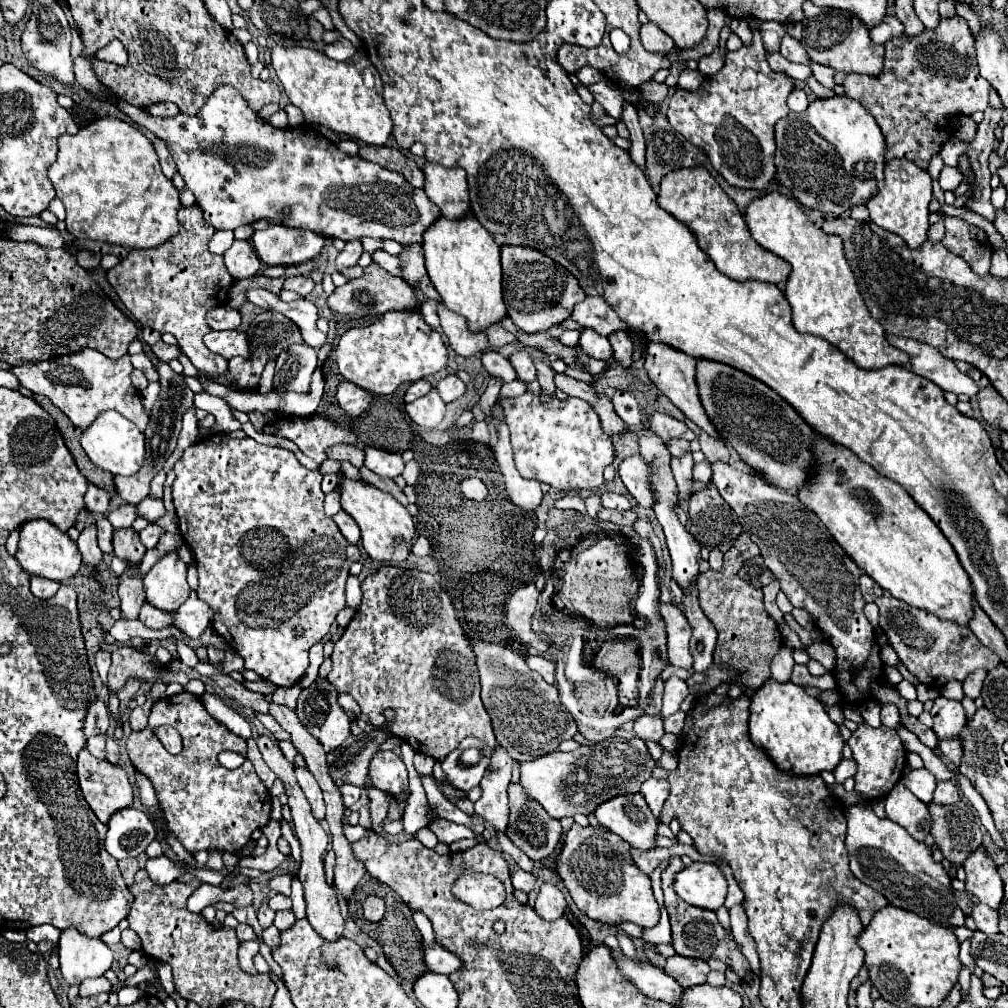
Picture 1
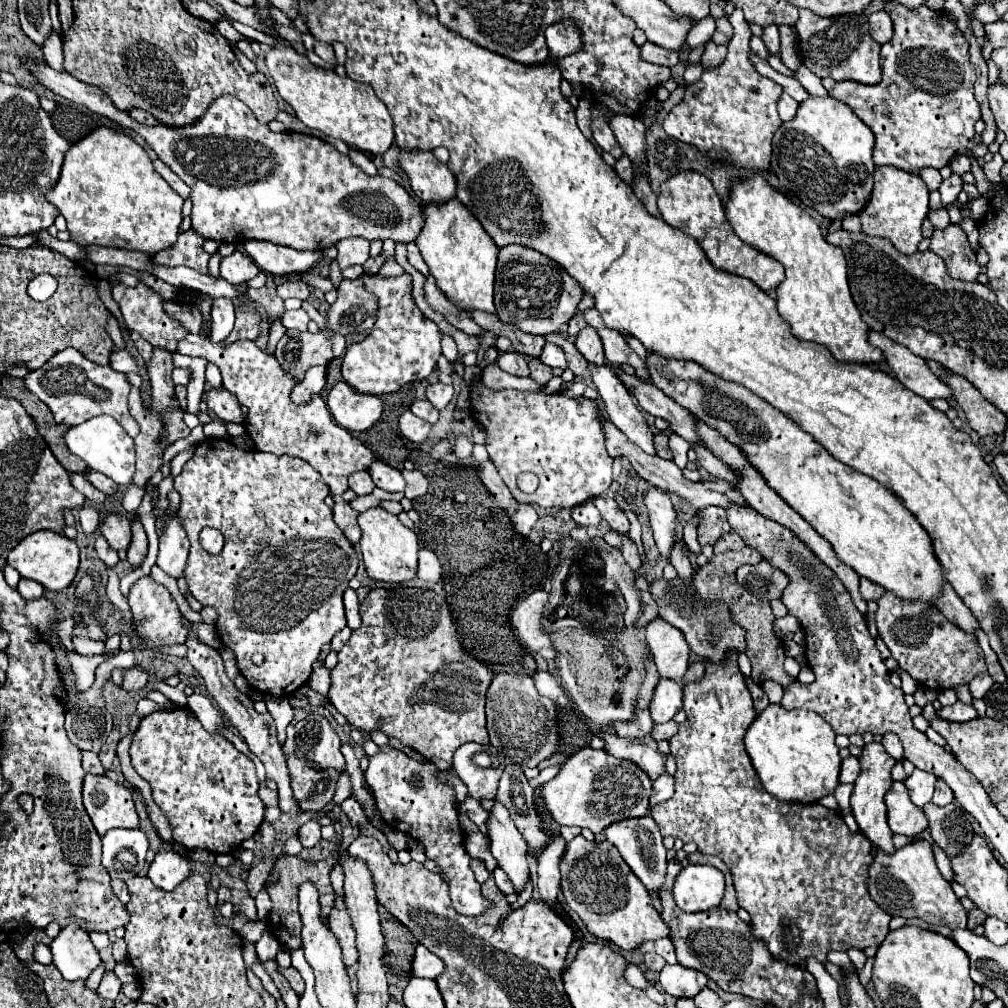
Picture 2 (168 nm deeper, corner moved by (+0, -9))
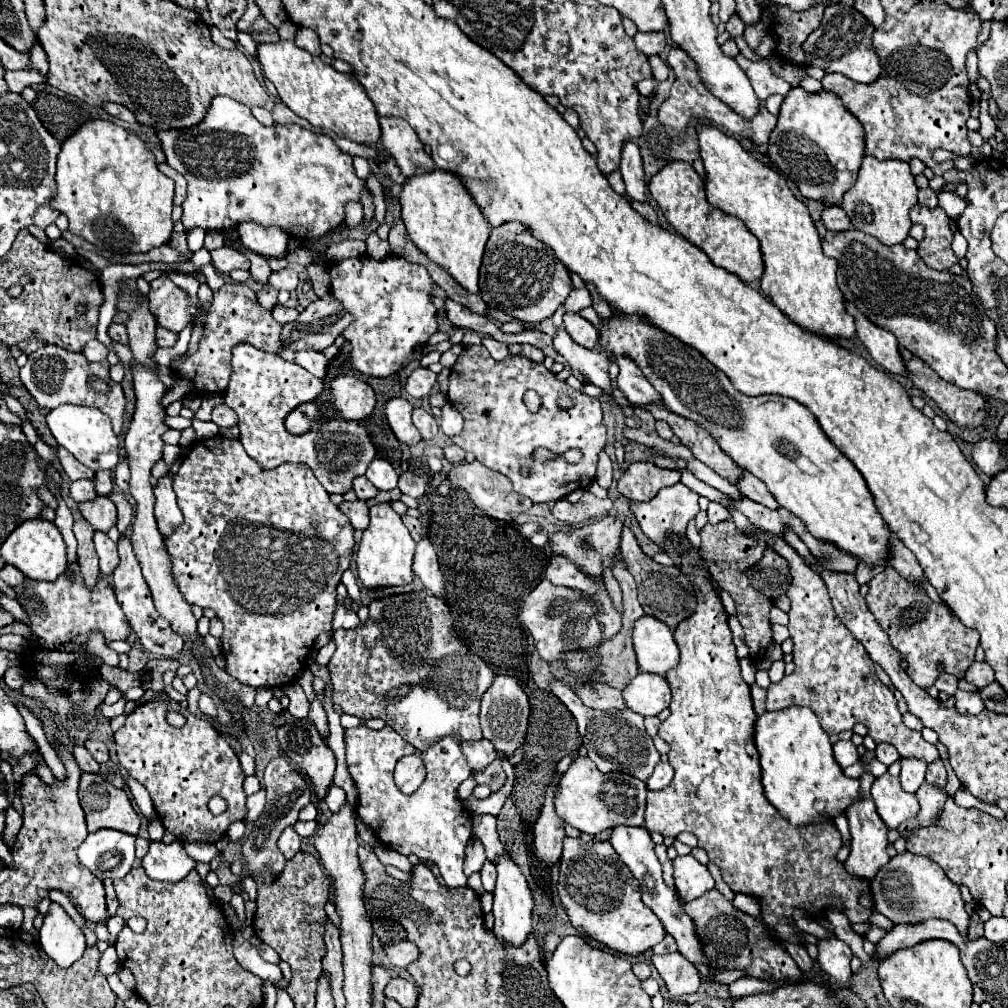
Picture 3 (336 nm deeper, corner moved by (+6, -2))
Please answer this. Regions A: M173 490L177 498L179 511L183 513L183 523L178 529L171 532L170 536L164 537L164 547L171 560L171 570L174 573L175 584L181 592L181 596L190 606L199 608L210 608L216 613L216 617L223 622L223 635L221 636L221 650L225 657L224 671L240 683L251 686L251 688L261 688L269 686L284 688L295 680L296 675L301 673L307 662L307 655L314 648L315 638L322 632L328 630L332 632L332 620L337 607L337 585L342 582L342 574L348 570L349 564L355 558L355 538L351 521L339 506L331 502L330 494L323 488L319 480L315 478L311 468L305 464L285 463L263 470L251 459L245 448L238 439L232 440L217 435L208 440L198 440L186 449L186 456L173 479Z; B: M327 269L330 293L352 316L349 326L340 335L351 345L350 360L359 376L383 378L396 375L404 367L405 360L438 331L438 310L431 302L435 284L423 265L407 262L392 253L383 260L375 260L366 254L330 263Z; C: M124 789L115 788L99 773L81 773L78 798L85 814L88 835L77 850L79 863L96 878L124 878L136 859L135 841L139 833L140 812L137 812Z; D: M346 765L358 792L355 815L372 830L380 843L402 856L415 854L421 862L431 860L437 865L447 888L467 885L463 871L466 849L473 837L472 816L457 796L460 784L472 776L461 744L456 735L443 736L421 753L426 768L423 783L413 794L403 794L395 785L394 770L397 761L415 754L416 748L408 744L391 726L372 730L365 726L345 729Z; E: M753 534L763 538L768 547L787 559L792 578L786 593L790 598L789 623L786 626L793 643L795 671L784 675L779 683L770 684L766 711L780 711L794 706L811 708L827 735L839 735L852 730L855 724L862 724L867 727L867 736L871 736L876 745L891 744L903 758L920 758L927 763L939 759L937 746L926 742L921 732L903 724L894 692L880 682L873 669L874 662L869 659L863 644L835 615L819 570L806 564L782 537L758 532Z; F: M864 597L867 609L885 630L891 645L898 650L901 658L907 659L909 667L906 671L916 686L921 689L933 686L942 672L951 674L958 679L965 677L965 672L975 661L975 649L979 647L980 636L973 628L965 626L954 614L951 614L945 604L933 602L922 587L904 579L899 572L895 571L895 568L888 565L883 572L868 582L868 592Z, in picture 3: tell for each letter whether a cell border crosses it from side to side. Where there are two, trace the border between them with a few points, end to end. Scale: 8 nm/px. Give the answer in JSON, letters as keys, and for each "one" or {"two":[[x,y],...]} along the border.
{"A":"one","B":"one","C":{"two":[[88,833],[102,828],[110,828],[131,833],[135,837]]},"D":"one","E":"one","F":"one"}

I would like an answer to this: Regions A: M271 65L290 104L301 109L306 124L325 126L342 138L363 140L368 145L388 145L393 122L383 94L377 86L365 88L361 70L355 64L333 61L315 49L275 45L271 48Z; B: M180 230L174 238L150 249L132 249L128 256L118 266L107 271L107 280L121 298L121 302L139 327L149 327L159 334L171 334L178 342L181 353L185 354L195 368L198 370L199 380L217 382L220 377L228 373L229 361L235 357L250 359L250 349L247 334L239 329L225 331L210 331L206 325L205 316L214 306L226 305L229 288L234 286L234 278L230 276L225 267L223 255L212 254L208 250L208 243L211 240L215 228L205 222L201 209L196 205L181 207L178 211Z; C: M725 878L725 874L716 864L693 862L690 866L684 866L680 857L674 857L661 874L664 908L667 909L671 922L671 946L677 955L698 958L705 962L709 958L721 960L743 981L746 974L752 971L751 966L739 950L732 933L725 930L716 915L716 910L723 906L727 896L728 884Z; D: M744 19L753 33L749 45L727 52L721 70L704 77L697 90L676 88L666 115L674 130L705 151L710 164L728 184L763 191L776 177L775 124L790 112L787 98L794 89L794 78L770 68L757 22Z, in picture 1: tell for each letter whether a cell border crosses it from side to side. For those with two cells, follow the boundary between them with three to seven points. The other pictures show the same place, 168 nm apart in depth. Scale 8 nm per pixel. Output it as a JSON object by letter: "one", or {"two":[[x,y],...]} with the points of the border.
{"A":"one","B":{"two":[[209,330],[201,340],[213,352],[218,353],[227,361]]},"C":{"two":[[684,866],[674,876],[672,889],[682,900],[689,904],[715,911]]},"D":"one"}

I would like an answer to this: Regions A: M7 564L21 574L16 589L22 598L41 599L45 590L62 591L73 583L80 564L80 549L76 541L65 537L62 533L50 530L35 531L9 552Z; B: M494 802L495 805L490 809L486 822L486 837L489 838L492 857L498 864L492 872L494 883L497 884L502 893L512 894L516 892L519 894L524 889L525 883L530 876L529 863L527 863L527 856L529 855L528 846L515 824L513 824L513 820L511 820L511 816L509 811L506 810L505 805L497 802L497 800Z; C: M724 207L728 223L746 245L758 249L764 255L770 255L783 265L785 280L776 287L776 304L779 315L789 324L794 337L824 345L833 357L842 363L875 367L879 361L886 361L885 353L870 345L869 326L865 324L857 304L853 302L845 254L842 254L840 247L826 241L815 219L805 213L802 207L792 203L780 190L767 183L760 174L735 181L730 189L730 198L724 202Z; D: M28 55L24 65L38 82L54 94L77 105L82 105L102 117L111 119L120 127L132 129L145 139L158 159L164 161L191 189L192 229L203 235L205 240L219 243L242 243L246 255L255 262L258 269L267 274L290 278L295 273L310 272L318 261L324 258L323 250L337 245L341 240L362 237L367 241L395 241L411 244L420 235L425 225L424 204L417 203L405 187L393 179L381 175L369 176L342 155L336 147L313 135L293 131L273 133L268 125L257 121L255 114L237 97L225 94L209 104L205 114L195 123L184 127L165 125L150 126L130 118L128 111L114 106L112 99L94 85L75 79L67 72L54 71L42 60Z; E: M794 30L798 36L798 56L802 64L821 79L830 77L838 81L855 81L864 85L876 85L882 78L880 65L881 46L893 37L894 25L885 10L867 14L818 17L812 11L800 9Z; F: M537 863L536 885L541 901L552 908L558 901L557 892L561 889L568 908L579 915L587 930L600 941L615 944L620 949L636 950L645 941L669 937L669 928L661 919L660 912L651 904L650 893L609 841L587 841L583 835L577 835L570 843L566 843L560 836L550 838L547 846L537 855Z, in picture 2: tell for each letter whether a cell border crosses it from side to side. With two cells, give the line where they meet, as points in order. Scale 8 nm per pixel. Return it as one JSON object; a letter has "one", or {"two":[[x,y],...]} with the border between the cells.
{"A":{"two":[[21,578],[37,580],[46,589]]},"B":{"two":[[497,866],[508,876],[516,891]]},"C":"one","D":{"two":[[243,243],[247,239],[262,239],[285,244],[293,248],[322,251]]},"E":{"two":[[868,16],[869,35],[882,45]]},"F":{"two":[[566,843],[558,864],[560,888]]}}

